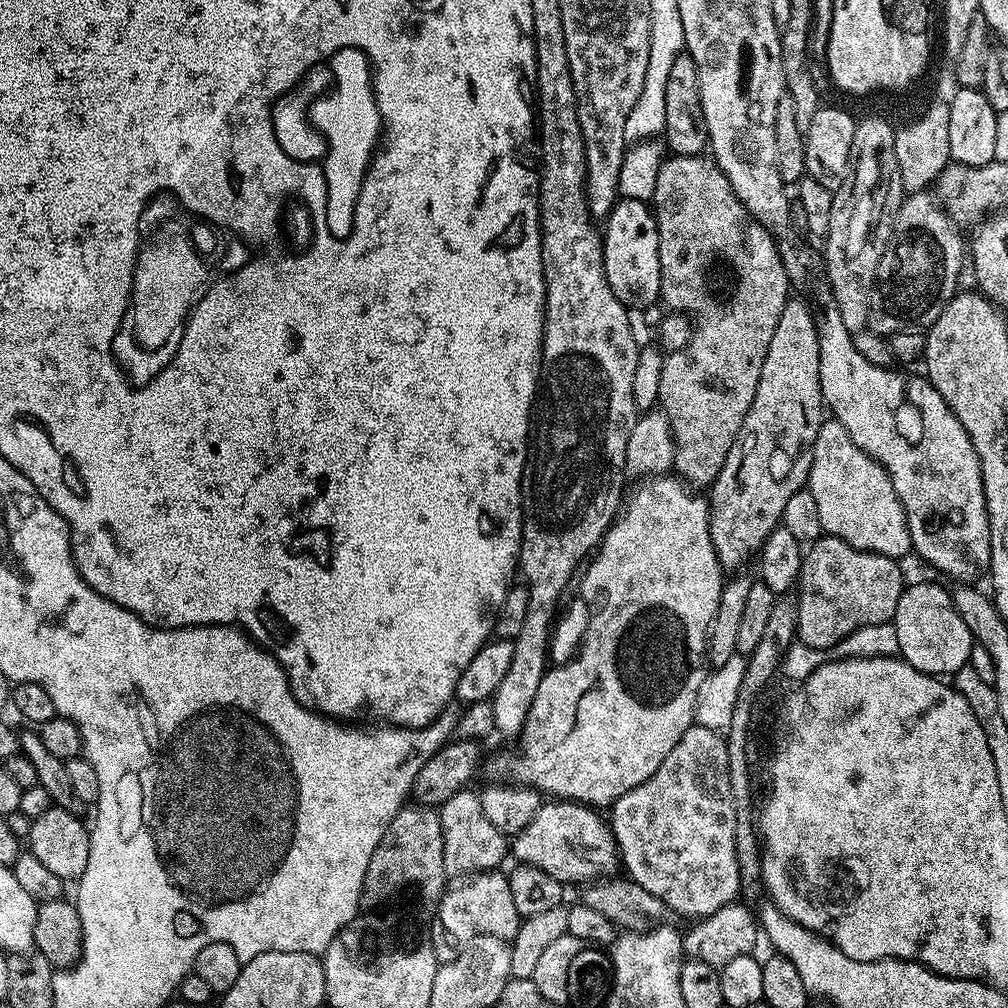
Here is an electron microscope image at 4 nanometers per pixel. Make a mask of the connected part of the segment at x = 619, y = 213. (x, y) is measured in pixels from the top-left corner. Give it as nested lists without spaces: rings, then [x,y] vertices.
[[[617,199],[616,205],[612,207],[611,212],[606,217],[606,223],[602,228],[602,243],[604,245],[604,273],[606,274],[606,282],[610,282],[610,290],[614,290],[614,298],[618,298],[618,302],[622,302],[625,308],[629,310],[641,310],[650,307],[651,304],[657,303],[661,299],[660,294],[660,263],[658,262],[658,226],[653,209],[642,200],[626,200]]]

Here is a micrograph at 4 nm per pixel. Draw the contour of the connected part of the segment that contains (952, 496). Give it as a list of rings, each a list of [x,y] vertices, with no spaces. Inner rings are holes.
[[[830,298],[825,299],[824,309],[819,309],[816,329],[820,334],[820,353],[818,354],[818,366],[820,367],[820,389],[824,395],[824,403],[830,409],[831,415],[842,426],[846,426],[846,434],[859,446],[865,454],[873,456],[883,468],[888,471],[888,477],[892,480],[896,493],[898,494],[904,513],[908,518],[908,529],[912,538],[912,547],[915,555],[920,555],[922,559],[929,560],[940,572],[945,572],[948,576],[953,576],[956,582],[976,582],[980,575],[989,571],[990,562],[990,522],[988,521],[988,511],[986,510],[986,498],[984,497],[984,487],[982,486],[982,474],[980,473],[980,459],[972,445],[972,439],[968,436],[968,431],[958,422],[958,418],[953,414],[952,408],[934,390],[934,386],[923,375],[911,376],[911,371],[895,372],[892,366],[866,362],[862,354],[852,341],[853,333],[846,330],[846,325],[842,323],[842,314],[838,314],[838,306]]]

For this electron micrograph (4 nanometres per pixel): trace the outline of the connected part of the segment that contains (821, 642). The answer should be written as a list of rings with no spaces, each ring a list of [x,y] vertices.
[[[827,534],[820,539],[811,541],[812,548],[803,553],[798,581],[800,605],[796,608],[796,628],[800,631],[799,639],[815,648],[829,648],[842,638],[846,638],[854,630],[862,626],[889,623],[898,610],[898,598],[902,598],[906,587],[904,572],[897,561],[890,556],[877,552],[863,552],[850,546],[845,540]]]

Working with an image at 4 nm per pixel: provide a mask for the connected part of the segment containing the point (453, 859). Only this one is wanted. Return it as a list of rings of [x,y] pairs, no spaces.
[[[472,790],[454,794],[445,804],[439,805],[442,834],[444,835],[444,867],[443,871],[453,872],[456,878],[464,878],[469,874],[490,872],[501,867],[500,863],[510,852],[510,840],[503,832],[486,818],[482,810],[479,795]]]

